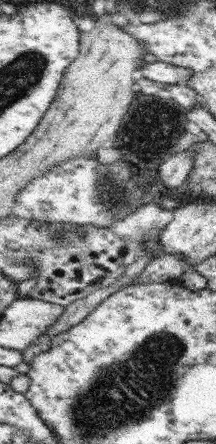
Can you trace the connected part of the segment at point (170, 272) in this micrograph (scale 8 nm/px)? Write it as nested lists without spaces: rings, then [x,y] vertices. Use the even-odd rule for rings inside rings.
[[[160,254],[153,259],[133,278],[133,282],[166,282],[176,280],[184,270],[192,267],[181,254]]]

